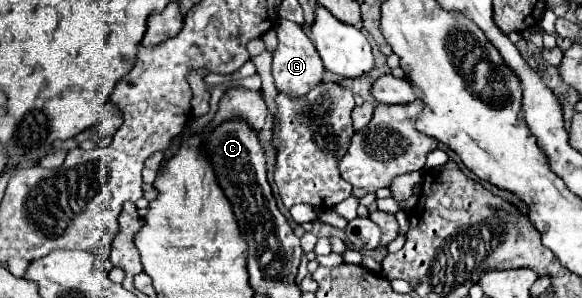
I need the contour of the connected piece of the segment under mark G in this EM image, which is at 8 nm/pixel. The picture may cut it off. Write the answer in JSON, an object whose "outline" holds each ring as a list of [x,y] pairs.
{"outline":[[[277,19],[275,29],[279,37],[279,47],[273,53],[275,87],[277,91],[283,91],[285,95],[305,95],[307,91],[311,91],[311,87],[321,83],[321,75],[325,71],[319,59],[319,53],[315,51],[311,39],[301,33],[301,27],[297,27],[297,23],[291,23],[287,19]]]}

